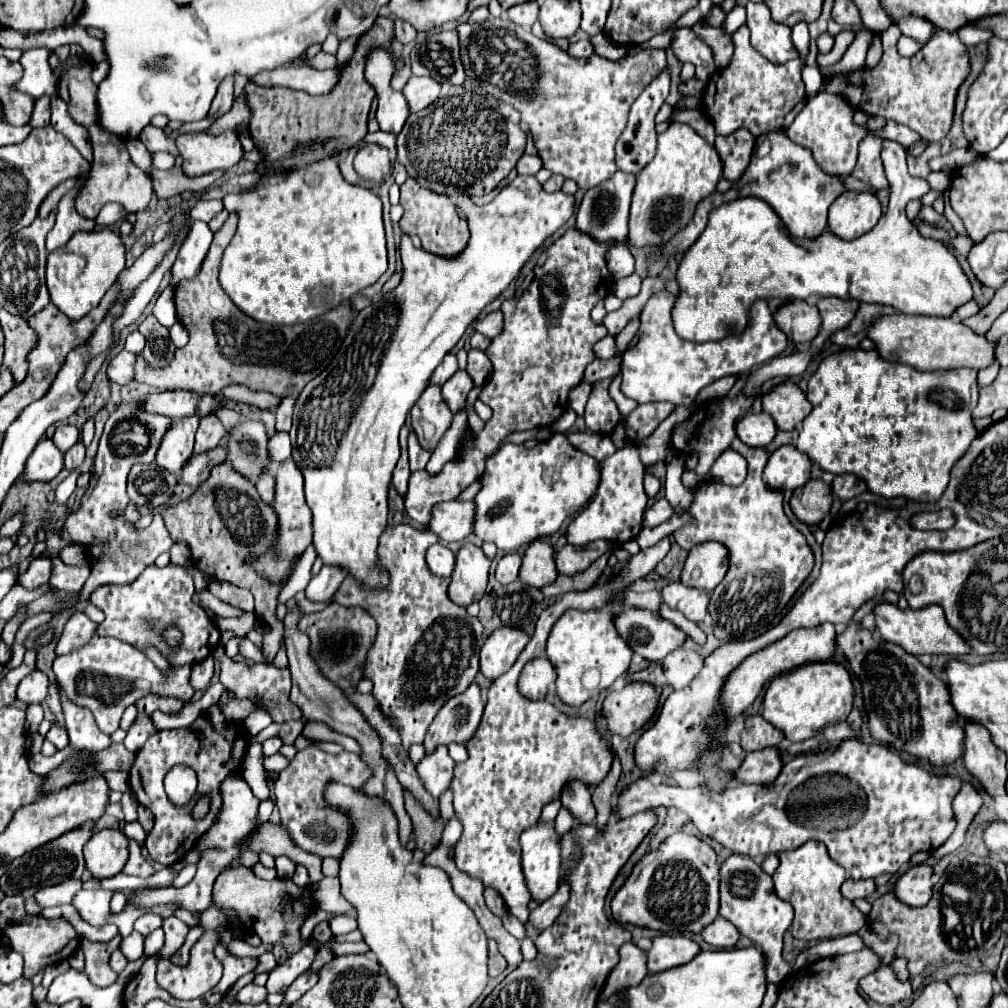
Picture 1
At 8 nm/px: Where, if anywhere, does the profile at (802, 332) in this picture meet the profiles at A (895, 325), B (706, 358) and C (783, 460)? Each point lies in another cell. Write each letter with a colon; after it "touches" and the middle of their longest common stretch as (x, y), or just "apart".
A: apart
B: touches (778, 327)
C: apart

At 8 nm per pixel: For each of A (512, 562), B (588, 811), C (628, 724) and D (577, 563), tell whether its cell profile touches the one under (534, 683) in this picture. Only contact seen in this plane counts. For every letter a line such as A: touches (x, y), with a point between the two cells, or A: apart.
A: apart
B: apart
C: apart
D: apart

